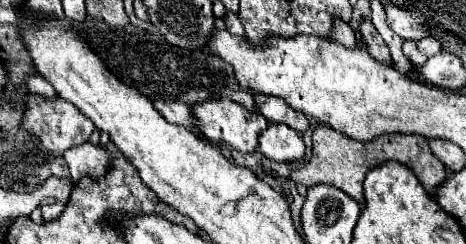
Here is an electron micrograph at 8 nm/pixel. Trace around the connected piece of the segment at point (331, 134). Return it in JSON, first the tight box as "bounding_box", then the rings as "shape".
{"bounding_box":[292,126,446,204],"shape":[[[318,126],[314,130],[314,146],[312,146],[312,158],[292,170],[292,180],[296,184],[304,184],[304,186],[316,186],[316,184],[330,184],[330,186],[336,186],[340,190],[344,190],[348,196],[352,196],[358,204],[364,204],[364,194],[362,194],[362,182],[366,178],[366,170],[372,170],[384,162],[390,162],[390,160],[396,160],[400,164],[406,164],[416,176],[418,180],[422,182],[422,186],[426,188],[426,192],[430,196],[434,196],[444,180],[446,180],[446,168],[444,164],[432,154],[432,150],[428,148],[428,142],[424,136],[420,134],[382,134],[374,140],[368,142],[368,148],[336,130],[332,130],[330,126]]]}

